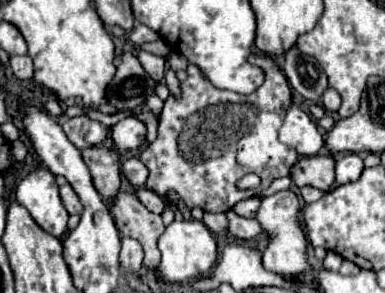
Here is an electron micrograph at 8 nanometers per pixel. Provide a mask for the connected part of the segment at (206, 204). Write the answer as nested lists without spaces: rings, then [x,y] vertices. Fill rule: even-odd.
[[[253,53],[249,61],[261,67],[265,73],[263,85],[249,95],[239,95],[233,91],[217,89],[209,79],[205,79],[203,71],[197,65],[187,67],[189,77],[181,83],[181,99],[169,97],[165,101],[165,107],[159,119],[159,135],[139,157],[151,171],[147,179],[147,187],[151,191],[165,197],[169,189],[175,189],[185,199],[189,209],[201,207],[203,211],[229,211],[237,201],[251,197],[251,189],[243,191],[237,187],[237,181],[243,175],[257,173],[261,177],[261,185],[255,191],[263,191],[271,185],[273,179],[289,175],[289,169],[299,159],[299,155],[293,147],[279,143],[277,135],[287,115],[287,109],[293,103],[291,87],[287,83],[287,77],[283,75],[283,71],[277,69],[273,59]]]

